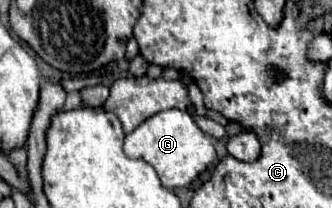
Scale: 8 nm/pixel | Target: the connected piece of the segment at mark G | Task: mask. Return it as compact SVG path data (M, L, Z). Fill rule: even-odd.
M167 109L161 111L149 119L145 119L133 133L125 135L125 155L127 157L139 157L153 165L157 171L161 183L167 189L187 187L191 185L199 173L207 169L207 165L217 157L211 137L205 135L191 115L181 109Z

